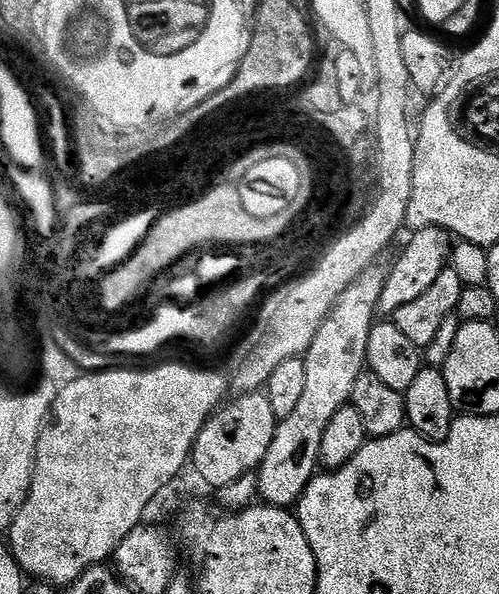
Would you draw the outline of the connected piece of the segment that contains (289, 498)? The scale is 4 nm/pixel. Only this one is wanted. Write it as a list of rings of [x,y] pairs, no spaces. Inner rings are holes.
[[[382,267],[366,269],[356,283],[352,283],[340,295],[336,307],[324,319],[312,347],[304,355],[305,386],[304,395],[298,406],[288,415],[288,419],[279,421],[276,435],[268,446],[268,455],[264,455],[258,466],[258,494],[265,504],[279,507],[294,507],[304,495],[308,483],[319,472],[320,442],[324,440],[324,427],[328,427],[332,415],[340,407],[350,404],[350,396],[356,387],[356,379],[367,368],[366,348],[368,335],[376,324],[378,300],[384,291],[387,270]]]

